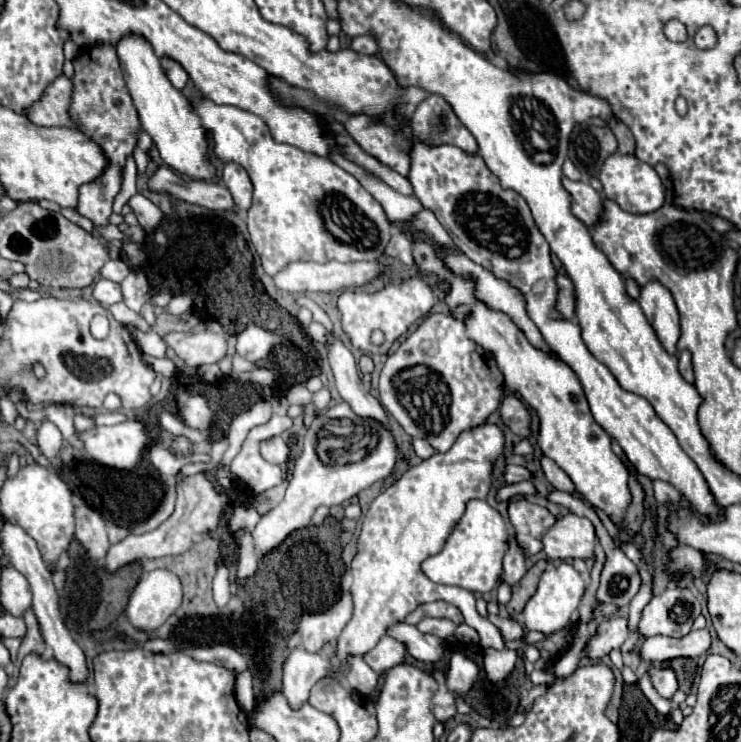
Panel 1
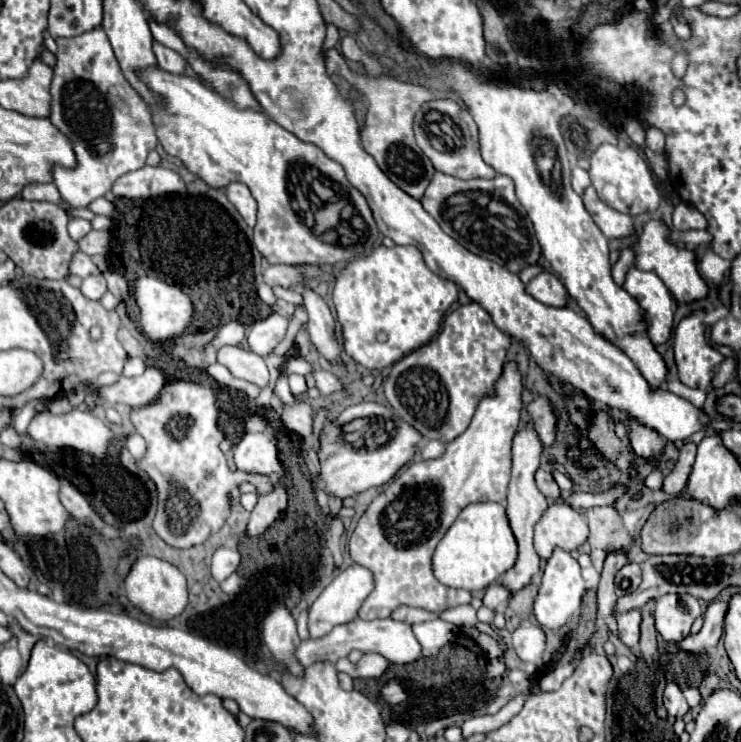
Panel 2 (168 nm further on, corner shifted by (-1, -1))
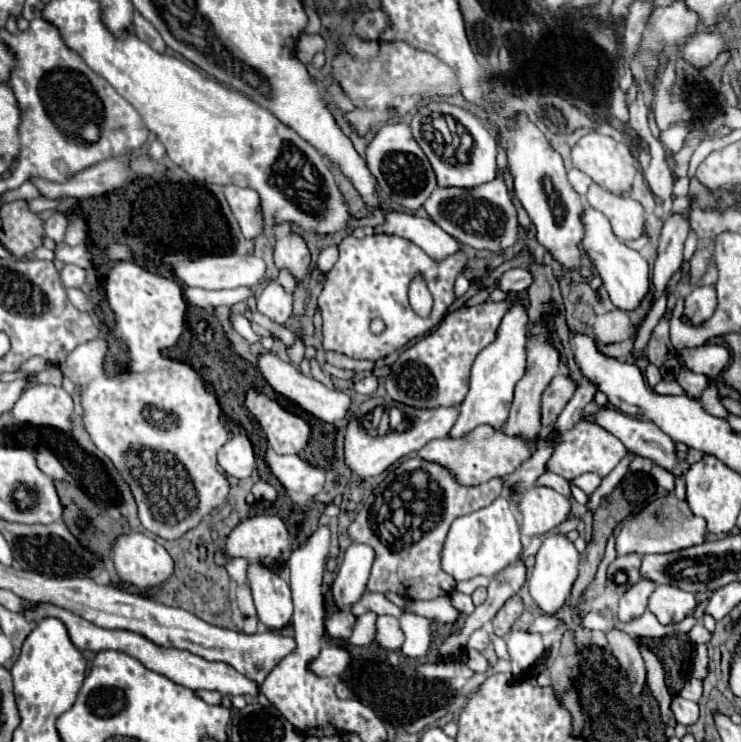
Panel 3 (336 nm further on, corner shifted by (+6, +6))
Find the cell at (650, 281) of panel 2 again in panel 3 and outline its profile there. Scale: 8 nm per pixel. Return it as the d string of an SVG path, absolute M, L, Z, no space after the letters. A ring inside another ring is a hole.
M585 206L583 210L585 236L581 240L581 250L591 260L591 266L599 272L603 286L611 298L611 302L621 310L633 310L641 304L641 300L649 294L649 264L641 258L639 252L627 248L611 230L609 220L603 212Z

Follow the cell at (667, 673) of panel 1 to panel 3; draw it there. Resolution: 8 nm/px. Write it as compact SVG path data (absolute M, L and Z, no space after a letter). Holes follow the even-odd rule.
M675 696L673 698L673 714L675 714L679 724L693 726L699 720L699 706L697 706L697 702L691 702L691 700L685 700L681 696Z

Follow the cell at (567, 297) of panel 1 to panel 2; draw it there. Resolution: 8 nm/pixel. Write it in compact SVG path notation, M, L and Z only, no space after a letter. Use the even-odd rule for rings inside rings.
M540 273L534 277L528 285L526 291L540 303L552 305L552 307L566 307L568 303L568 293L562 281L554 273Z

